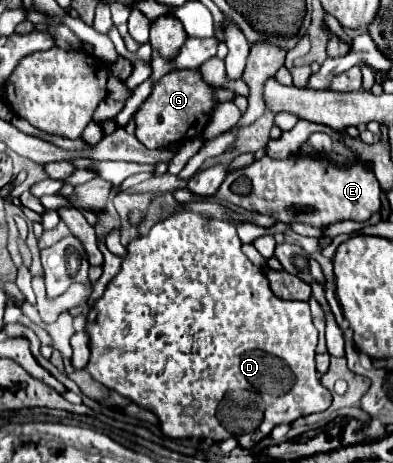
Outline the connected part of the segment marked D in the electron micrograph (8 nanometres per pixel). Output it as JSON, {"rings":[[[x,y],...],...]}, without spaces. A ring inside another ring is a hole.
{"rings":[[[190,211],[178,213],[170,219],[154,225],[146,237],[138,237],[128,245],[128,255],[122,261],[120,273],[108,283],[104,295],[94,303],[94,307],[88,315],[86,331],[90,333],[90,351],[92,351],[90,361],[86,365],[88,373],[104,387],[108,387],[124,397],[130,397],[142,409],[152,411],[160,421],[162,433],[168,437],[174,437],[174,439],[196,437],[196,439],[212,439],[218,443],[222,439],[220,425],[224,425],[224,429],[228,429],[228,433],[232,433],[234,437],[252,435],[254,441],[260,441],[266,435],[270,435],[270,431],[276,425],[290,425],[298,417],[326,411],[332,403],[332,393],[320,383],[320,375],[318,375],[316,363],[314,363],[318,331],[312,323],[308,303],[284,301],[284,299],[276,297],[268,285],[264,271],[260,267],[252,265],[240,247],[242,247],[242,241],[238,239],[234,225],[218,221],[218,219],[206,221],[198,213],[190,213]],[[234,393],[242,393],[242,403],[230,403],[228,409],[220,411],[220,421],[218,421],[218,417],[216,417],[218,405],[226,399],[226,395],[234,395]]]}

